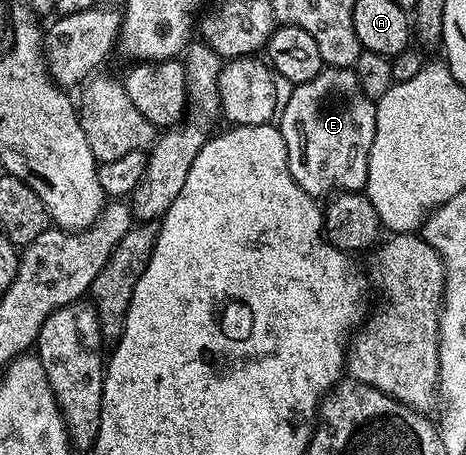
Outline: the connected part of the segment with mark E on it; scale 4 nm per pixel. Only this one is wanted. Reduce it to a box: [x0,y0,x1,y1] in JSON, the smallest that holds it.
[281,66,376,200]

